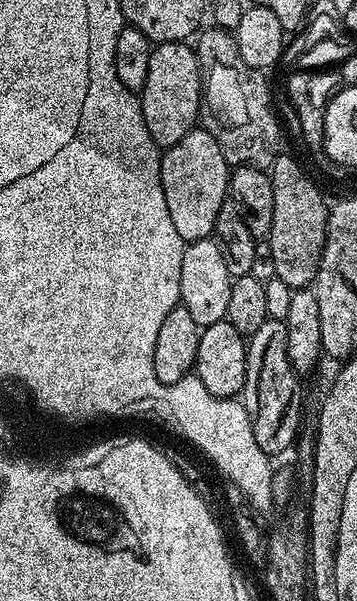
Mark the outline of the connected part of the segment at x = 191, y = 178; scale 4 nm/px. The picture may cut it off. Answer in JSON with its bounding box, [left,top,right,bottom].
[161,127,229,243]

